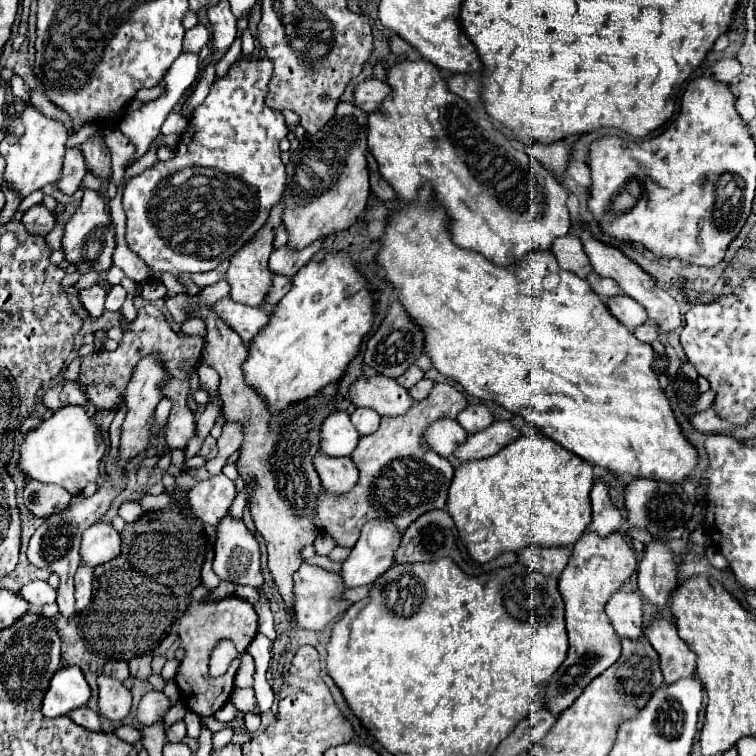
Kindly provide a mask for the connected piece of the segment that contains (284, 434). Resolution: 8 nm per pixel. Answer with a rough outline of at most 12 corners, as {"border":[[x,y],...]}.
{"border":[[214,314],[198,364],[244,430],[236,470],[268,570],[292,608],[312,544],[312,458],[336,384],[270,414],[244,382],[248,346]]}

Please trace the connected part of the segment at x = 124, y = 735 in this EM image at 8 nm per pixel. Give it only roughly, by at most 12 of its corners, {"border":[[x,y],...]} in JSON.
{"border":[[132,726],[114,730],[128,744],[140,742],[140,732]]}

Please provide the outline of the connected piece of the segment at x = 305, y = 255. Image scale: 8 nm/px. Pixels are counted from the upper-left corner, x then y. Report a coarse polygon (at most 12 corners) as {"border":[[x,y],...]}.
{"border":[[324,240],[304,250],[274,250],[272,274],[292,278],[322,248]]}

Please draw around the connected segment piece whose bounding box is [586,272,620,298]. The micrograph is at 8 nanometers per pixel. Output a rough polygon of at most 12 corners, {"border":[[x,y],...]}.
{"border":[[596,272],[586,276],[590,288],[602,298],[616,296],[620,288]]}

